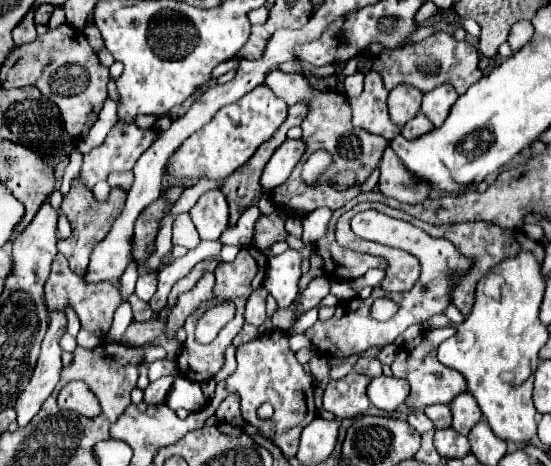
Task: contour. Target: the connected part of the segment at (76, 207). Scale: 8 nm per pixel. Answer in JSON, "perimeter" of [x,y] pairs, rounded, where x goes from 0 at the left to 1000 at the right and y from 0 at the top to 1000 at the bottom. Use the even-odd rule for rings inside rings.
{"perimeter":[[[145,376],[131,384],[131,401],[127,410],[116,418],[113,427],[113,440],[109,440],[109,453],[123,466],[127,483],[131,483],[131,504],[123,513],[109,513],[105,517],[105,539],[116,543],[123,552],[123,564],[127,564],[127,577],[142,590],[152,594],[152,582],[160,582],[160,556],[163,556],[163,543],[167,543],[167,530],[174,521],[181,521],[181,513],[189,513],[189,504],[196,504],[196,496],[203,491],[203,479],[207,470],[218,461],[218,453],[225,448],[225,427],[229,427],[229,406],[214,406],[214,401],[203,401],[200,418],[192,431],[174,431],[171,414],[152,401],[152,393],[145,393]]]}

